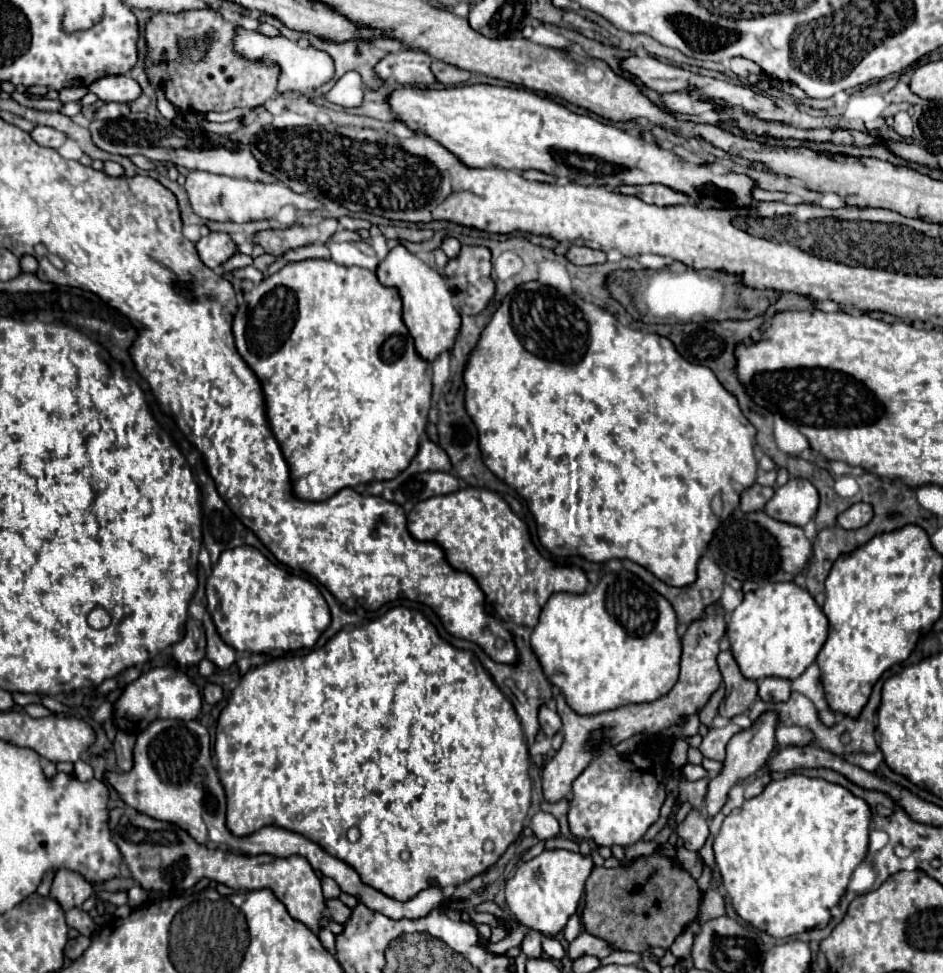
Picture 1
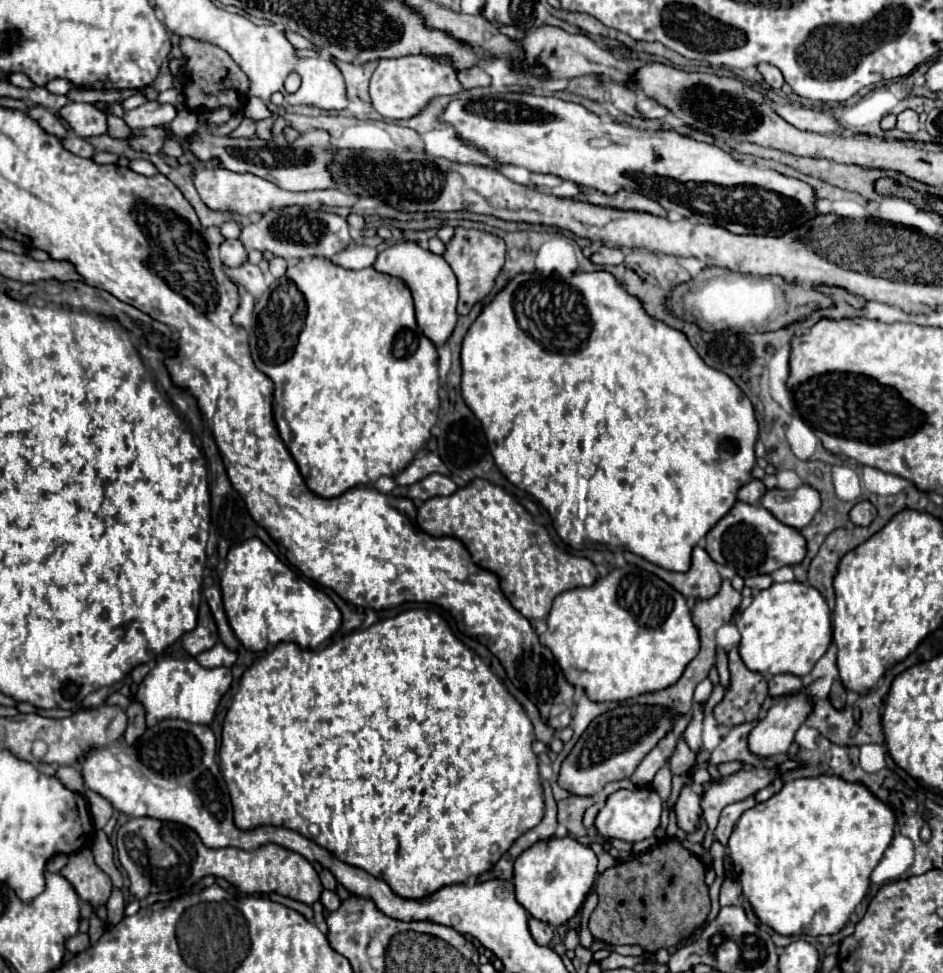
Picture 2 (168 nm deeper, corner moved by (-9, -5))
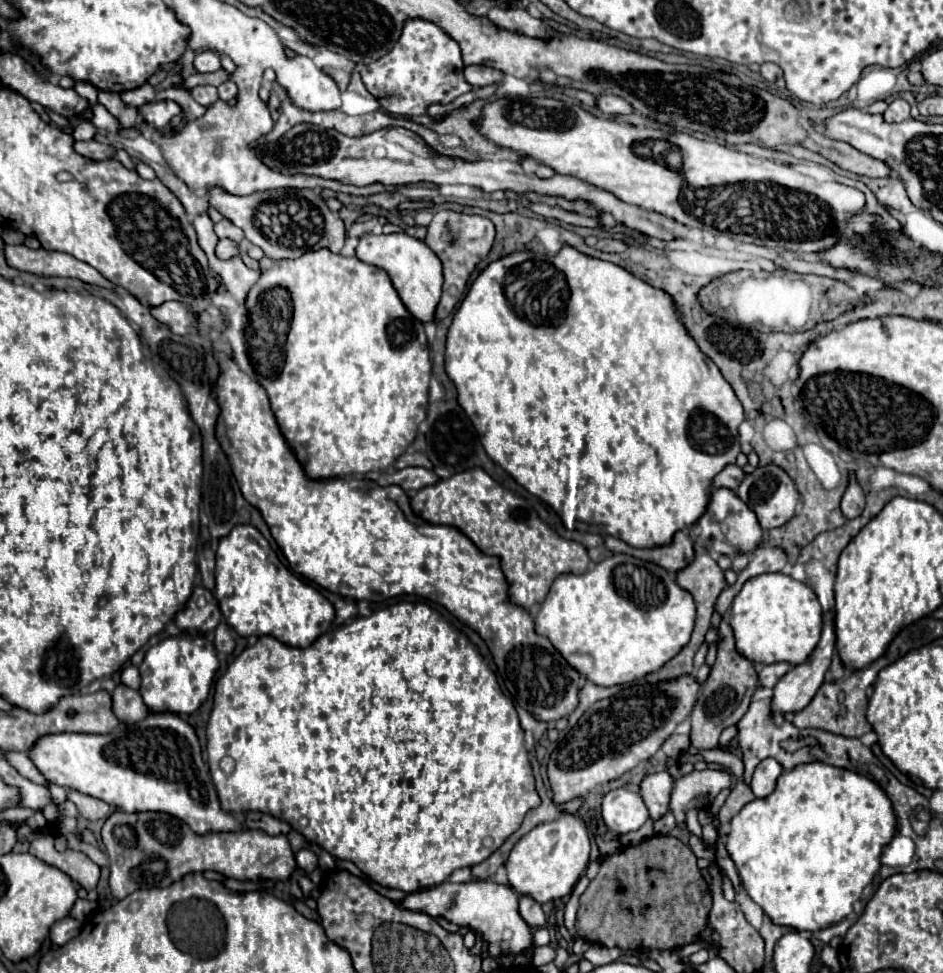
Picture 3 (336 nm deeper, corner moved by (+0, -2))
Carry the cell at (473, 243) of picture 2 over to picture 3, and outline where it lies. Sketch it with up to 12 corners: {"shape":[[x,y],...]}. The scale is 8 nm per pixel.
{"shape":[[439,211],[425,243],[445,277],[435,321],[453,313],[487,259],[495,227],[485,217]]}

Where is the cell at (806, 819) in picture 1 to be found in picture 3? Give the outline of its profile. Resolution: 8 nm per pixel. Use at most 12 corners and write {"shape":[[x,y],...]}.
{"shape":[[815,761],[731,819],[775,925],[853,911],[895,835],[877,783]]}

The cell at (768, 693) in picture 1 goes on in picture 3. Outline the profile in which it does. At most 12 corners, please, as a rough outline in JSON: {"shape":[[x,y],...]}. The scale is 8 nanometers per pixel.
{"shape":[[789,663],[765,665],[759,673],[763,687],[775,683],[791,669]]}

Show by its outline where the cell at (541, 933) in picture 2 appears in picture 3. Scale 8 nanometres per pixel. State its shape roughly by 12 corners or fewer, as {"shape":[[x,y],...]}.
{"shape":[[519,897],[519,915],[533,929],[545,925],[543,909],[531,897]]}

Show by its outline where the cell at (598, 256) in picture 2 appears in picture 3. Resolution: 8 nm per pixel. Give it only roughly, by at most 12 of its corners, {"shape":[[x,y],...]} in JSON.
{"shape":[[599,239],[597,249],[621,253],[627,249],[623,241]]}

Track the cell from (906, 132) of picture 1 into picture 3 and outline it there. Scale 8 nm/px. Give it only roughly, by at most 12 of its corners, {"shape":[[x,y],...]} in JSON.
{"shape":[[895,99],[883,113],[887,123],[911,119],[909,103]]}

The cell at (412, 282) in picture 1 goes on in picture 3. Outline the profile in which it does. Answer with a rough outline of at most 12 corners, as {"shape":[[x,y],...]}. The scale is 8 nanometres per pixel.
{"shape":[[407,233],[363,235],[357,257],[393,281],[409,313],[435,319],[443,265]]}

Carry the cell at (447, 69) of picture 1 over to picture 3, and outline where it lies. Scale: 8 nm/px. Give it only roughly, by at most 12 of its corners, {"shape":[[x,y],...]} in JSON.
{"shape":[[471,65],[463,71],[473,87],[503,81],[505,75],[493,67]]}

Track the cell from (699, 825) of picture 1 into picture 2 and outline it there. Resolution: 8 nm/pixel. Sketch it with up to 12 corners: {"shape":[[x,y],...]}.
{"shape":[[690,784],[680,790],[674,812],[684,832],[700,826],[700,796]]}

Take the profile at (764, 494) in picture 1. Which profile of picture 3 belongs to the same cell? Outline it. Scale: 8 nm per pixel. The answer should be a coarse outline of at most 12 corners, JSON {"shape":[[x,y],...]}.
{"shape":[[729,465],[717,475],[715,487],[737,491],[743,469]]}

